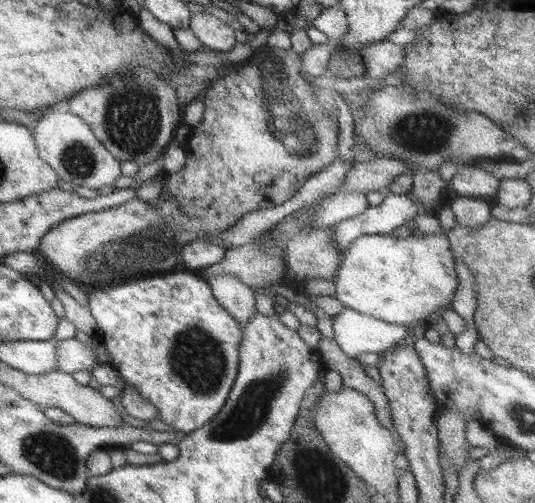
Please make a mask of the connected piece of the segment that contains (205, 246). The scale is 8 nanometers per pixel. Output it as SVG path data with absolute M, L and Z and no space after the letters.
M198 238L181 250L180 260L190 272L201 272L206 267L220 262L226 249L212 244L206 239Z

